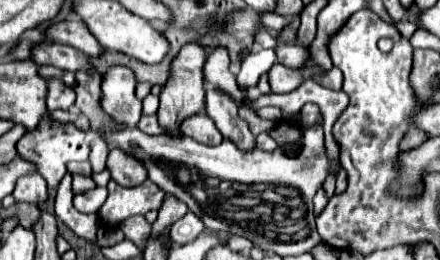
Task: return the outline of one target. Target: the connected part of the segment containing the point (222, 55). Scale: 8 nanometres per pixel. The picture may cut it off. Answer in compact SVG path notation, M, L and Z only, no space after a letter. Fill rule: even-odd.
M217 45L211 49L211 53L203 65L203 77L205 77L205 83L209 83L213 87L217 85L225 93L229 93L235 101L247 99L247 93L237 87L237 81L235 81L233 73L229 71L229 51L223 45Z

